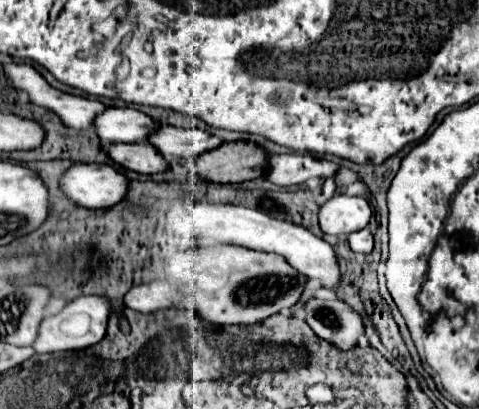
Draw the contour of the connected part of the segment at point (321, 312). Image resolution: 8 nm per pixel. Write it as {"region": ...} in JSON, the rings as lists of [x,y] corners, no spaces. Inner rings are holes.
{"region":[[[311,298],[305,306],[305,322],[311,330],[341,350],[351,350],[363,336],[361,316],[341,300]]]}

